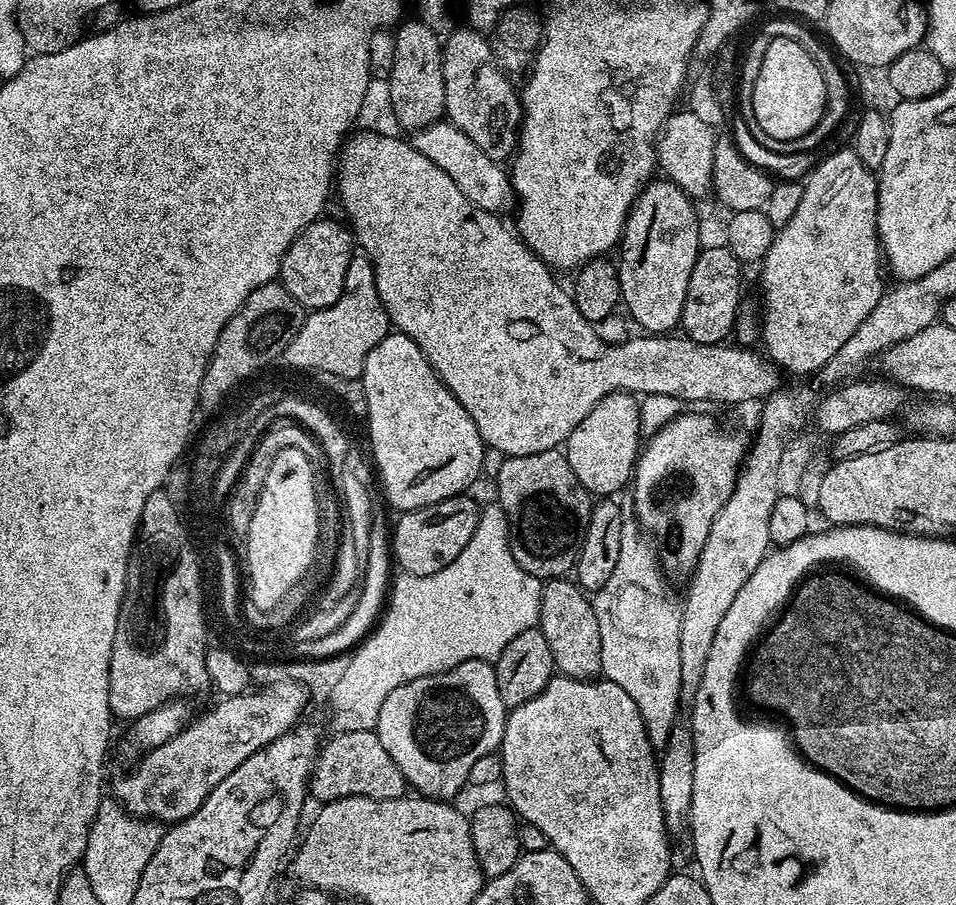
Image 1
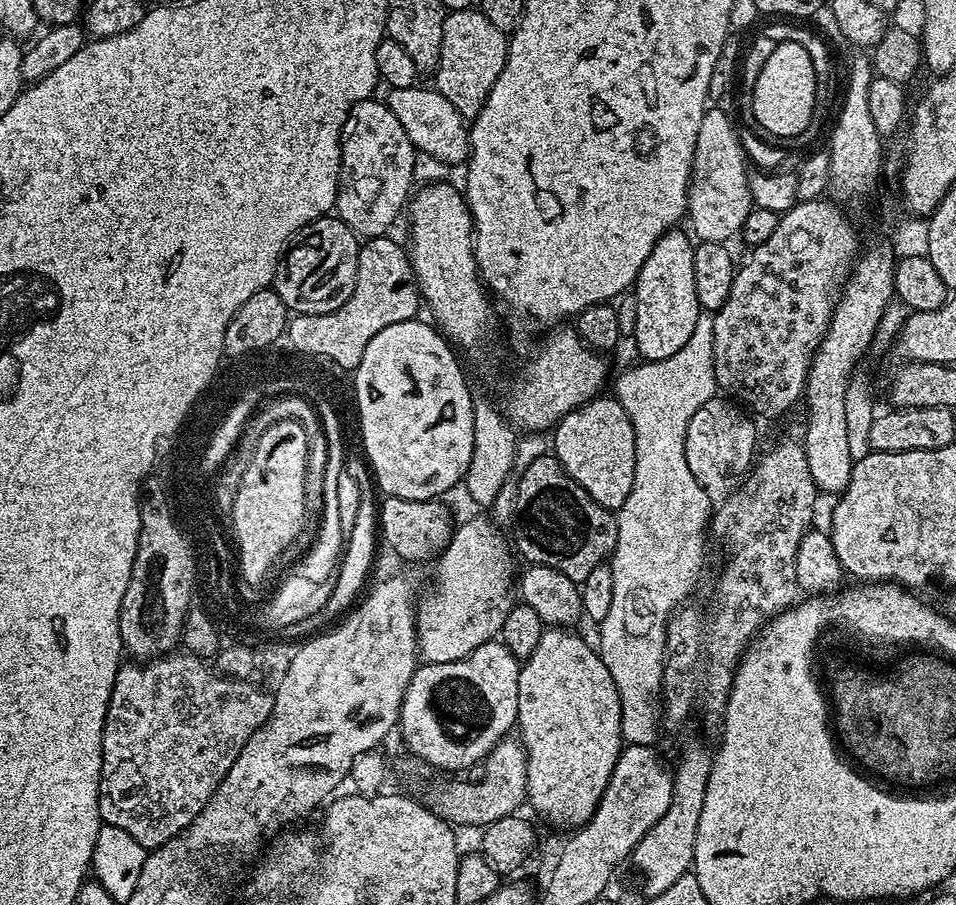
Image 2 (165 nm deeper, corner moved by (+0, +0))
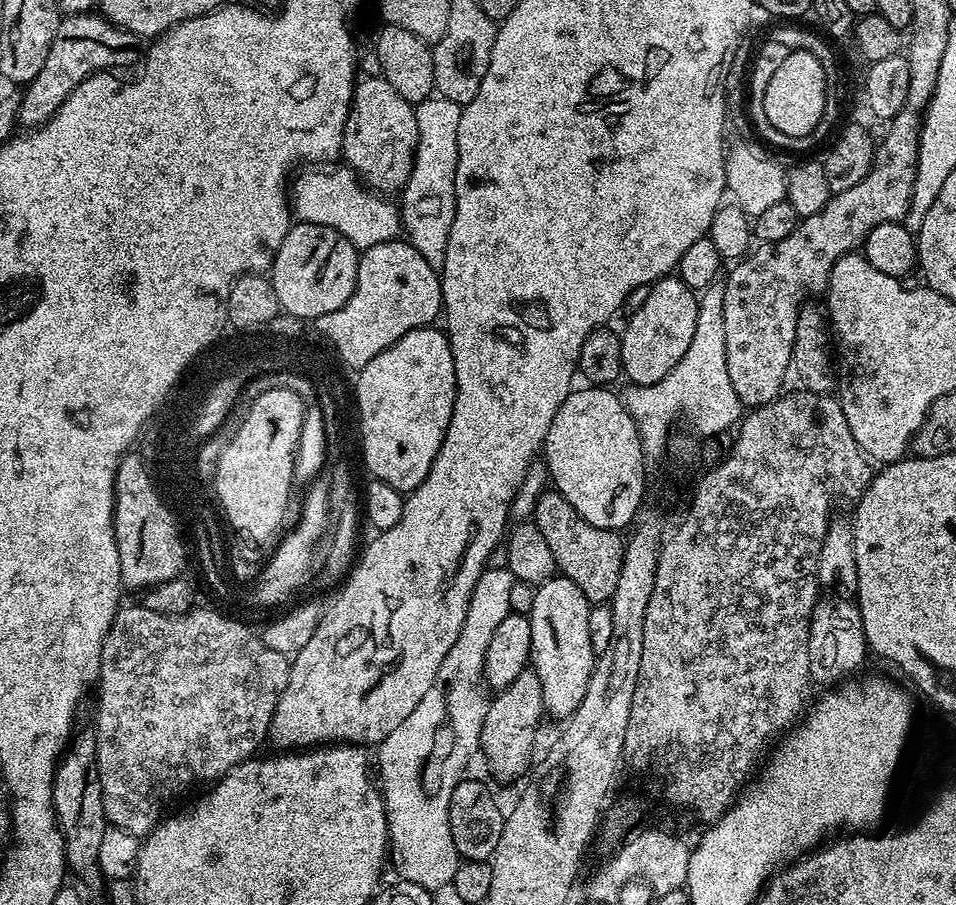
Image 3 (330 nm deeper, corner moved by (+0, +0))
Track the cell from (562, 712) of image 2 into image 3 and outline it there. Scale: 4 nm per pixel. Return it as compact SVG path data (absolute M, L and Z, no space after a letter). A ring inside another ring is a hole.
M559 574L535 585L534 606L526 613L530 622L530 668L542 684L544 712L557 716L560 722L578 710L586 682L590 682L598 653L590 646L590 605L586 594Z

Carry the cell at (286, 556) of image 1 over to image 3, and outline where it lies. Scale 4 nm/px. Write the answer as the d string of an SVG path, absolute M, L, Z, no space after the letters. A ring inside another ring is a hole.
M294 390L257 391L250 414L222 451L214 479L215 499L220 499L225 518L252 540L270 539L285 523L284 512L290 506L288 495L294 489L293 472L304 409L302 398Z

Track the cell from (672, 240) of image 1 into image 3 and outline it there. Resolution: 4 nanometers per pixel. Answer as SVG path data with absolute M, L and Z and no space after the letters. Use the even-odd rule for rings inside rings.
M669 274L657 280L650 287L650 294L636 312L627 317L628 325L622 328L620 345L622 346L623 375L634 384L653 384L662 382L674 366L678 366L678 358L686 354L686 346L690 346L690 338L694 338L694 326L698 326L698 306L700 305L697 293L686 282L682 282L679 275Z

